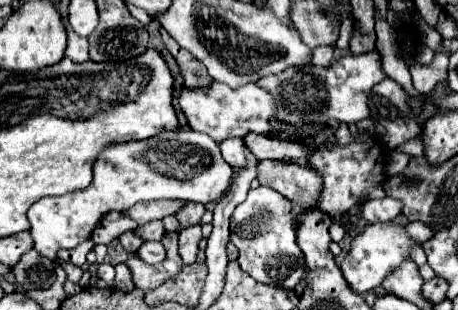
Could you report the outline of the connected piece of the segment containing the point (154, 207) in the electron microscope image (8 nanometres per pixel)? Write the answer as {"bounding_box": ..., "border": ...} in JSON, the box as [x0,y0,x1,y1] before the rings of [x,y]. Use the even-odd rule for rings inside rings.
{"bounding_box":[122,201,186,225],"border":[[[146,201],[146,203],[138,203],[134,207],[130,207],[130,211],[124,211],[122,215],[130,215],[138,225],[156,221],[156,219],[164,219],[168,215],[176,215],[186,203],[178,203],[178,201]]]}

